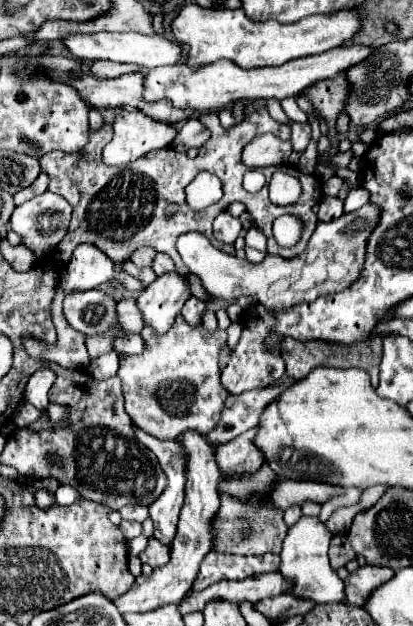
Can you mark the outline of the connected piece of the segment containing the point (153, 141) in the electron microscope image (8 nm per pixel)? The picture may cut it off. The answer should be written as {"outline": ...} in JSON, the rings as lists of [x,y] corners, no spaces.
{"outline":[[[119,110],[113,124],[115,136],[103,148],[103,162],[107,166],[123,166],[139,160],[143,154],[173,144],[177,130],[173,124],[157,122],[139,112]]]}

